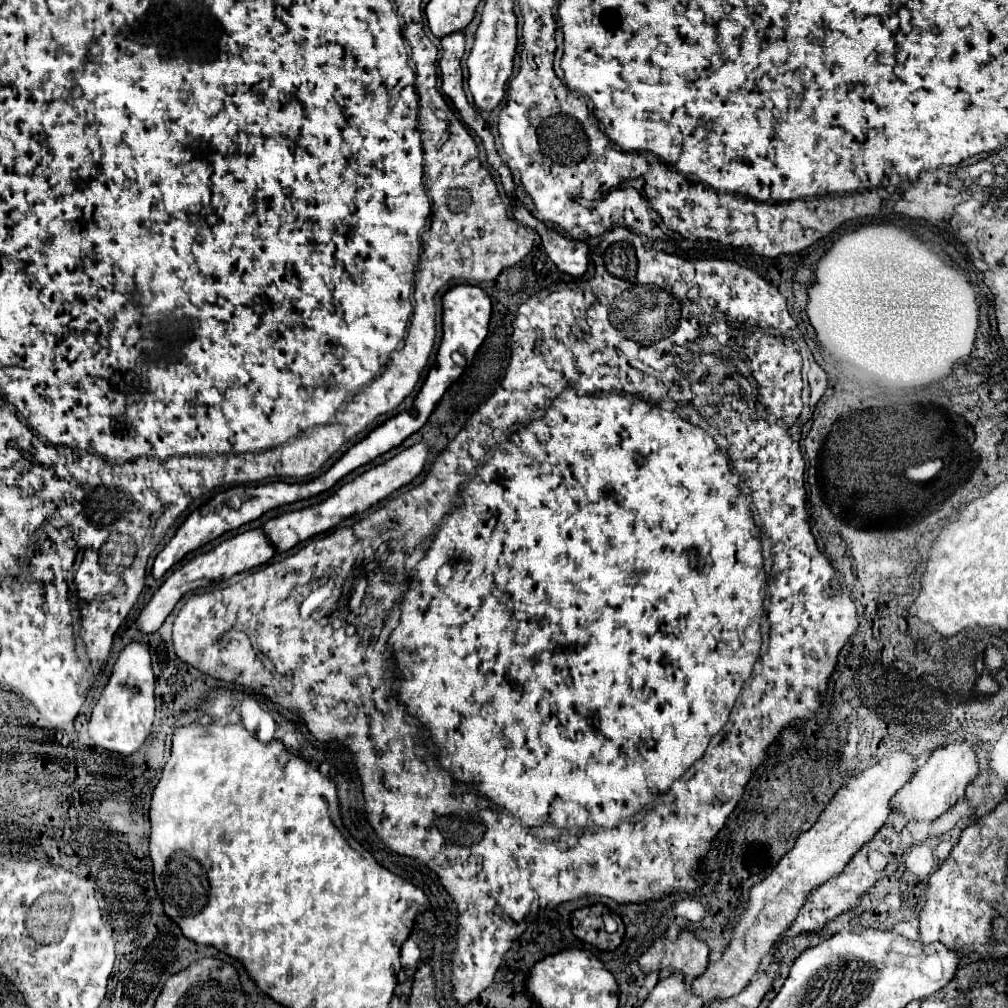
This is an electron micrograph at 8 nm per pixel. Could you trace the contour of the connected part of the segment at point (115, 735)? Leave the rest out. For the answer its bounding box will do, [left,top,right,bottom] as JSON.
[88,642,154,756]

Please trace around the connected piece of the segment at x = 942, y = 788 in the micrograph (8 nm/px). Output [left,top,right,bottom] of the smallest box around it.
[892,742,979,822]

